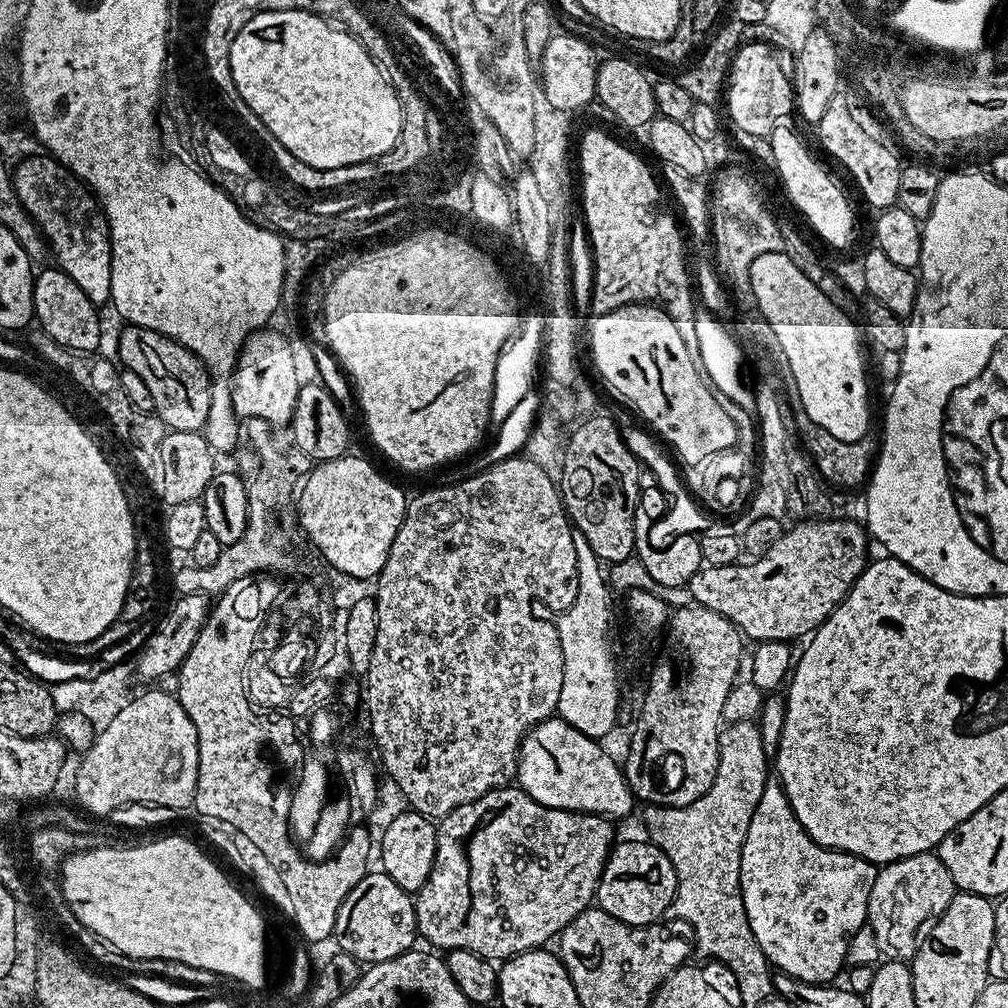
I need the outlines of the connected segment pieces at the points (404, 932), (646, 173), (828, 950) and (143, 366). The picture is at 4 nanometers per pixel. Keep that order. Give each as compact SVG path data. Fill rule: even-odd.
M382 870L369 871L362 882L358 882L358 886L346 894L338 910L334 940L340 943L339 951L348 952L368 966L398 958L418 940L413 897Z
M604 132L585 134L580 144L580 172L584 175L584 220L588 223L588 236L592 239L592 252L596 255L596 285L592 288L593 313L601 316L625 308L628 304L658 302L678 329L694 370L703 373L702 350L698 350L698 334L694 331L698 304L694 299L690 268L684 265L684 244L680 241L682 228L677 217L668 213L660 197L661 185L658 180L656 185L651 170L626 145L619 144L614 137Z
M769 779L758 810L750 818L746 842L742 842L742 870L740 889L746 906L750 930L773 969L784 971L785 977L817 986L827 985L846 964L848 944L858 929L865 927L868 918L870 890L874 886L877 865L861 856L825 848L798 822L787 794L779 779Z
M125 327L120 336L120 360L127 371L138 374L154 398L154 411L174 432L199 432L210 414L213 377L203 362L186 346L149 328Z

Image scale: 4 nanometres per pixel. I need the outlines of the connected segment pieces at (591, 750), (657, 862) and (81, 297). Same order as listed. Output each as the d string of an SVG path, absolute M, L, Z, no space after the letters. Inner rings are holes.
M549 718L541 724L535 724L524 733L524 741L520 743L520 761L516 764L519 787L547 808L561 808L567 812L595 812L605 818L630 815L633 789L629 781L624 779L621 765L617 761L615 764L611 754L603 752L599 746L595 739L580 733L564 719Z
M641 840L617 843L609 851L608 861L596 887L595 903L598 907L627 924L657 923L671 909L676 893L676 871L670 858L666 858L666 854L655 844Z
M59 267L48 268L44 273L37 275L34 280L36 294L35 319L40 320L39 327L48 333L54 342L63 348L81 354L92 354L97 351L100 344L100 316L97 305L86 298L82 291L69 276Z

